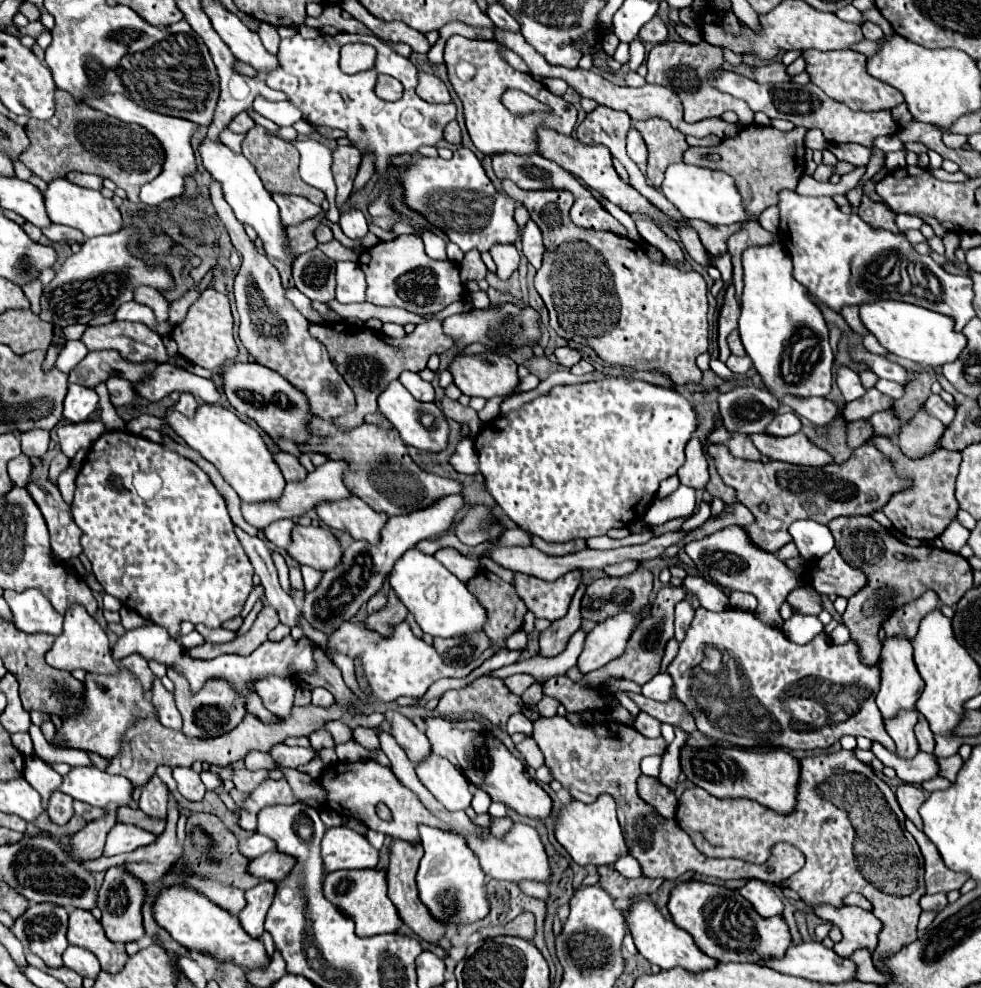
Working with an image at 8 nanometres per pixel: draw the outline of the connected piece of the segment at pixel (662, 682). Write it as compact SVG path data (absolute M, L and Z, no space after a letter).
M661 672L653 680L643 684L641 694L657 702L667 702L671 698L671 688L673 688L673 678L667 672Z

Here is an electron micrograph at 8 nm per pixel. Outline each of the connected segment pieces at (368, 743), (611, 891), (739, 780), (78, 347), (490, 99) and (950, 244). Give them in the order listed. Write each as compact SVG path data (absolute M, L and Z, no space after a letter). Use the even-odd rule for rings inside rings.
M357 726L357 730L353 730L353 738L355 738L355 740L361 744L361 746L365 746L365 748L369 748L369 750L379 748L377 734L375 734L375 730L371 730L371 728Z
M599 866L597 870L599 870L599 876L601 876L601 880L599 880L601 888L611 898L615 898L619 902L625 902L625 900L629 900L633 896L639 896L639 894L655 892L663 882L663 878L651 878L649 880L645 876L641 880L631 880L631 878L621 876L613 866ZM649 884L651 884L651 888L649 888Z
M693 732L681 754L681 768L685 776L717 798L749 798L779 814L791 814L797 808L797 790L801 780L801 764L785 750L777 752L749 752L709 744L701 732Z
M67 342L65 344L65 348L63 348L63 352L59 354L59 358L57 358L57 362L55 362L55 368L57 370L61 370L61 372L65 372L65 374L69 374L85 356L87 356L87 348L81 344L81 342Z
M451 36L447 40L445 46L445 64L449 70L449 80L459 96L459 100L463 102L463 110L465 110L465 124L469 130L469 136L475 144L475 148L479 152L483 152L485 156L495 156L495 154L517 154L517 156L531 156L531 154L539 154L539 142L537 142L537 128L539 126L547 126L549 130L561 132L565 136L571 136L575 130L575 122L577 122L577 110L575 106L571 106L569 102L565 102L563 98L553 96L545 84L537 82L531 74L525 72L517 72L513 70L501 56L499 56L499 48L497 42L493 40L469 40L463 36ZM459 62L469 62L475 66L475 76L471 80L461 80L455 72L455 66ZM507 90L521 90L533 98L537 98L539 102L547 104L551 108L551 114L545 112L535 112L535 114L527 114L527 116L515 116L511 114L501 98Z
M947 232L943 237L943 243L945 245L945 256L951 262L955 262L955 250L960 247L960 234L958 232Z

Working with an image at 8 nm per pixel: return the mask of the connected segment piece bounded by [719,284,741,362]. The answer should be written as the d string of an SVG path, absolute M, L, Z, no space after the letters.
M731 284L725 292L725 304L719 314L719 360L721 362L725 362L731 354L729 346L727 346L727 336L729 336L729 332L737 330L739 316L741 316L741 304L739 304L739 300L735 296L735 288Z

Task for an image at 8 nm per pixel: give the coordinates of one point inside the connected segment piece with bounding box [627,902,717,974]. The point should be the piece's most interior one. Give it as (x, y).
(660, 941)

